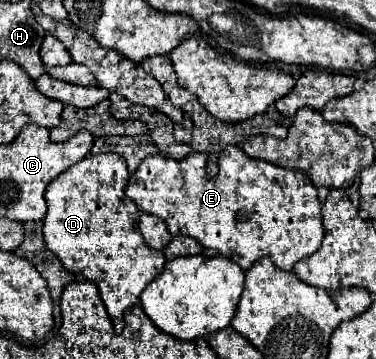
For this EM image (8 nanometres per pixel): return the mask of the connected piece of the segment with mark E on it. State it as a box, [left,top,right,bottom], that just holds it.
[126,146,324,272]

